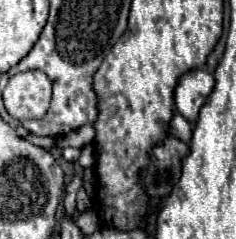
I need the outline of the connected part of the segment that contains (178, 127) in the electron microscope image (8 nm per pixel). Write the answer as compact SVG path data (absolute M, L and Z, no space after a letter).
M174 113L172 121L170 121L170 133L174 137L178 137L180 141L190 143L190 139L192 139L192 125L180 113Z

